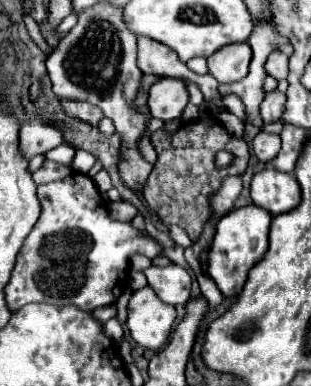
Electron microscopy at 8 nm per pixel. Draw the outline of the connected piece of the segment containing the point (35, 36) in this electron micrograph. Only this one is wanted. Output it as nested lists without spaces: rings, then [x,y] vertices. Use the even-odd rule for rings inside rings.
[[[28,16],[24,18],[24,22],[26,22],[28,34],[32,36],[32,40],[34,40],[34,42],[36,42],[36,44],[38,44],[38,46],[40,46],[40,48],[46,52],[46,54],[50,54],[50,52],[48,52],[48,48],[46,48],[46,42],[42,40],[42,36],[40,36],[40,32],[38,32],[38,24],[36,24],[32,18],[28,18]]]

